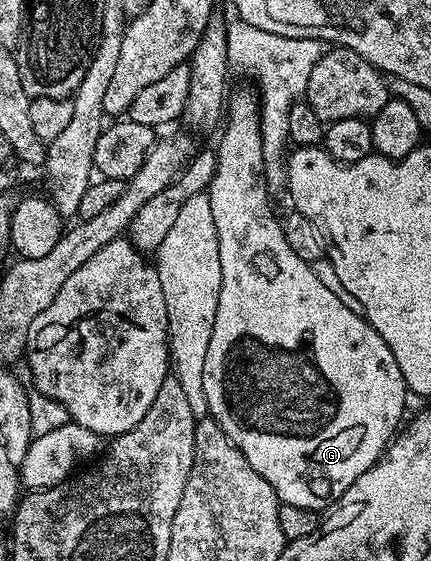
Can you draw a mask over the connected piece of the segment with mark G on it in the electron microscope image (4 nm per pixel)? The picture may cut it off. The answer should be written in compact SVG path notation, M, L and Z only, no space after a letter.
M240 90L235 94L236 91L226 102L226 125L223 127L223 130L225 129L224 135L220 138L220 147L215 147L214 150L216 155L216 171L212 177L212 183L208 185L206 191L210 200L210 208L214 211L214 228L218 228L218 256L222 260L222 292L218 296L218 312L214 316L214 332L210 332L210 348L206 351L206 368L202 368L202 388L206 392L208 414L222 428L222 432L226 432L226 436L230 436L230 440L242 452L242 456L246 456L246 460L250 460L250 468L254 468L254 472L258 472L258 476L262 476L262 480L266 480L266 484L270 484L270 488L274 488L274 492L280 497L281 503L294 504L298 508L310 508L311 510L320 512L325 508L331 507L342 496L342 492L346 492L346 488L350 488L350 484L354 484L354 480L358 480L358 476L362 476L362 472L366 472L380 461L380 455L388 449L394 435L401 429L402 421L400 422L400 417L404 414L404 394L406 395L404 377L398 368L398 360L394 360L394 352L390 352L390 348L386 346L386 340L382 340L382 336L378 336L376 329L368 323L368 319L363 314L352 312L338 296L330 292L329 288L326 288L313 272L313 263L302 260L302 256L298 256L297 252L290 248L290 244L287 243L281 219L279 217L276 219L274 212L276 210L273 203L269 201L267 186L264 183L263 140L262 132L260 131L261 103L258 101L257 95L255 93L252 95L248 90Z

